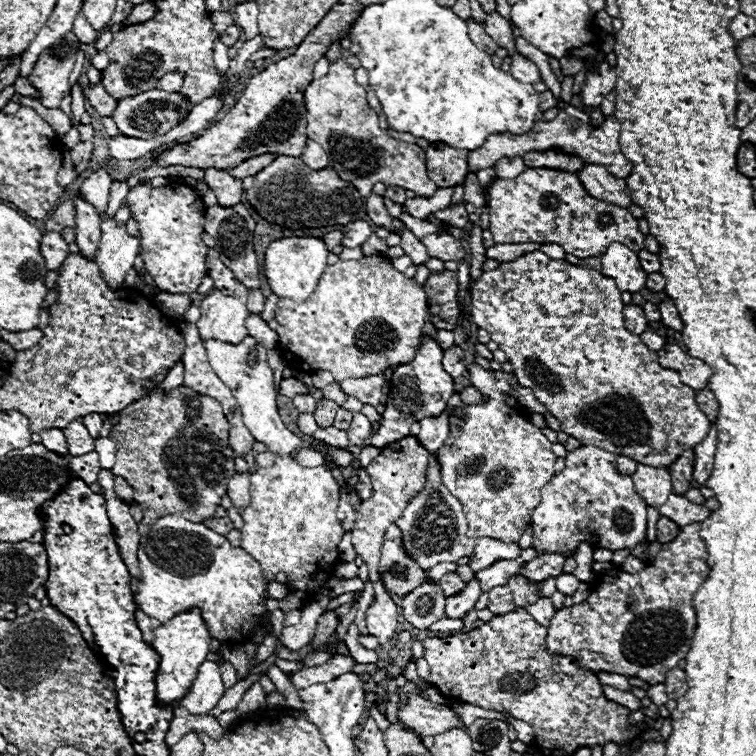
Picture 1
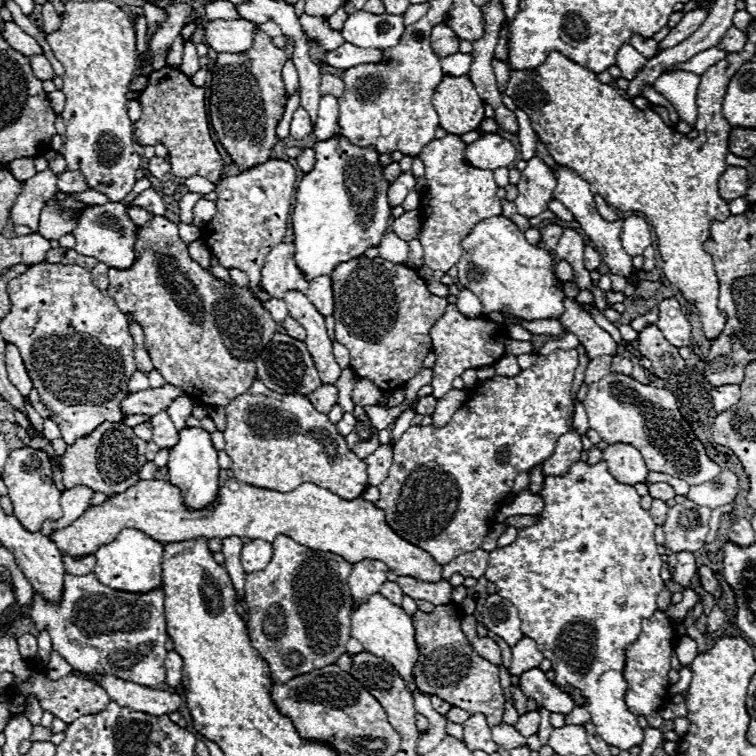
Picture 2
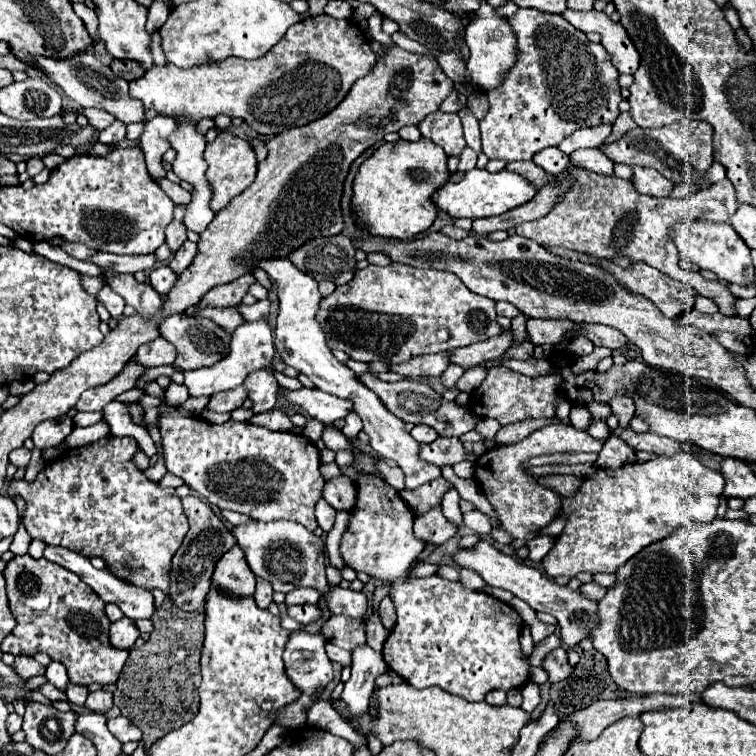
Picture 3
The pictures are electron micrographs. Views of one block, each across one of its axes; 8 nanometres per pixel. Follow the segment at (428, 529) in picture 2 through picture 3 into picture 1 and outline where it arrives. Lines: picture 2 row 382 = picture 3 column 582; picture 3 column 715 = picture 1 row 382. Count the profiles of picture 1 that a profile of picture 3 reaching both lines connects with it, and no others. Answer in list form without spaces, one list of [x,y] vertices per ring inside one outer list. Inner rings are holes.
[[[478,364],[468,368],[470,384],[488,398],[488,402],[480,404],[466,404],[462,408],[464,424],[458,426],[456,418],[452,416],[450,422],[450,438],[436,450],[436,458],[440,462],[440,480],[444,486],[462,502],[464,516],[468,520],[468,538],[478,540],[484,536],[500,538],[502,542],[518,542],[526,524],[532,516],[532,510],[540,504],[540,490],[554,478],[554,464],[556,456],[552,452],[552,442],[542,434],[538,426],[534,426],[526,416],[522,416],[520,408],[506,404],[504,394],[514,394],[514,384],[518,382],[514,372],[502,370],[486,370]]]

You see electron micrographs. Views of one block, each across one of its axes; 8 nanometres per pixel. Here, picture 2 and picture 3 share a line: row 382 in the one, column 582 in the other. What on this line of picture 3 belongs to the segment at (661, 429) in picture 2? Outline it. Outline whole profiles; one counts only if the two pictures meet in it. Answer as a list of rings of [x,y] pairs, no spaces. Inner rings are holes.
[[[480,540],[472,550],[460,550],[454,556],[456,564],[460,566],[468,566],[472,570],[476,570],[486,584],[502,588],[512,592],[514,596],[522,598],[524,602],[528,602],[536,612],[548,612],[552,614],[558,622],[560,622],[560,638],[568,648],[576,648],[584,638],[590,638],[592,630],[600,624],[598,618],[598,602],[586,598],[582,592],[578,590],[570,590],[568,586],[560,586],[554,580],[546,578],[544,574],[540,574],[534,566],[526,566],[516,562],[514,558],[502,554],[500,550],[496,550],[494,546],[490,546],[486,540]]]

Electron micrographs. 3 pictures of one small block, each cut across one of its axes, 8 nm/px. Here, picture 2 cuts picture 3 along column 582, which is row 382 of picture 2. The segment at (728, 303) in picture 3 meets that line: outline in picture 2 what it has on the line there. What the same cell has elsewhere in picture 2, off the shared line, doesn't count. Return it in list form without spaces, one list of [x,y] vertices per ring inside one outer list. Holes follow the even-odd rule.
[[[154,216],[146,226],[142,226],[138,230],[138,240],[136,240],[136,258],[138,262],[134,262],[134,266],[130,270],[118,270],[118,268],[110,268],[108,272],[108,278],[110,278],[110,288],[108,292],[112,294],[114,302],[120,306],[120,310],[124,310],[126,316],[132,316],[144,330],[144,344],[146,344],[146,350],[154,362],[154,368],[166,378],[168,384],[172,386],[180,386],[184,388],[192,402],[200,402],[200,404],[208,404],[208,406],[228,406],[228,402],[240,394],[244,394],[252,382],[256,380],[256,358],[260,354],[260,350],[272,340],[272,336],[276,334],[276,330],[280,330],[280,324],[272,320],[272,316],[254,300],[254,296],[246,290],[246,288],[240,288],[240,286],[230,286],[218,278],[214,278],[210,272],[202,270],[198,262],[194,262],[188,254],[188,248],[186,244],[182,242],[182,238],[178,236],[178,226],[172,224],[168,218],[164,216]]]

